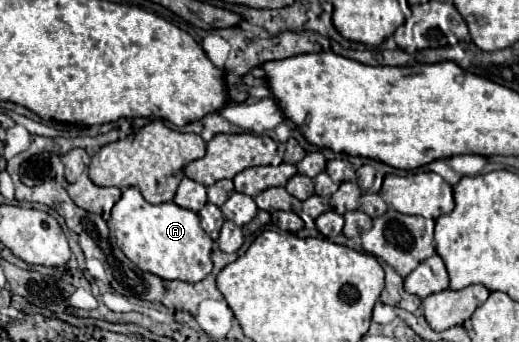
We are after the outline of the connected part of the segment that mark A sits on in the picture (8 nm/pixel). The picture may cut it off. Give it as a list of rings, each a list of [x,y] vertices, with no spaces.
[[[137,187],[123,191],[121,199],[111,210],[108,221],[111,233],[117,237],[121,251],[141,269],[161,279],[179,279],[197,283],[205,279],[211,269],[211,245],[213,239],[201,229],[199,215],[175,205],[173,201],[151,205],[143,199]]]

